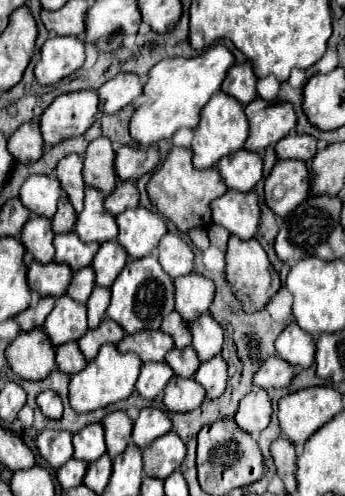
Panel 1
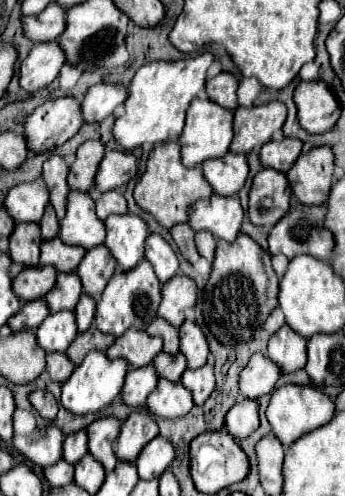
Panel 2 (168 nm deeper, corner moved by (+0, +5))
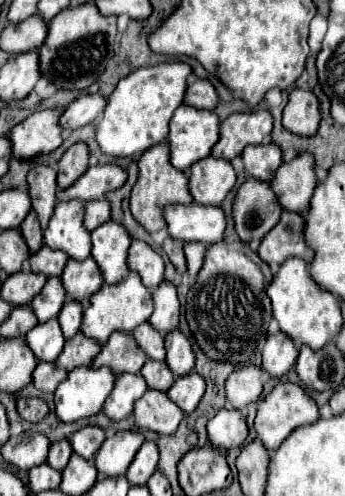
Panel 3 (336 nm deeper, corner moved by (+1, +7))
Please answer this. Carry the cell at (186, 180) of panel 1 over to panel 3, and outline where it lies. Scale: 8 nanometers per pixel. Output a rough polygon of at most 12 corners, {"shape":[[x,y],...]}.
{"shape":[[166,143],[146,149],[130,211],[146,231],[164,229],[162,207],[188,205],[186,175]]}

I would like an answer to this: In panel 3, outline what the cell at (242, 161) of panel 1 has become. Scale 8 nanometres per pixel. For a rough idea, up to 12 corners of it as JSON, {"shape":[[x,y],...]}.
{"shape":[[204,157],[188,173],[198,205],[220,205],[236,183],[226,159]]}

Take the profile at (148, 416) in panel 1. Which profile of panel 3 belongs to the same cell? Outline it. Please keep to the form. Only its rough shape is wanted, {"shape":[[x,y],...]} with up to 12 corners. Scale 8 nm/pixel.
{"shape":[[118,431],[94,455],[104,477],[124,475],[144,437]]}

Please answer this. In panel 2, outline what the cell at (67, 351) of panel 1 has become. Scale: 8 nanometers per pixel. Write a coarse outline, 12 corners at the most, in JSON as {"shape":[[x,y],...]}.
{"shape":[[67,353],[47,355],[49,379],[63,383],[75,363]]}

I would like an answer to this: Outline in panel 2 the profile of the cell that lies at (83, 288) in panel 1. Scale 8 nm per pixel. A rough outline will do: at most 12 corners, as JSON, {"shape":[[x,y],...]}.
{"shape":[[59,273],[45,295],[51,311],[73,309],[83,293],[79,275]]}

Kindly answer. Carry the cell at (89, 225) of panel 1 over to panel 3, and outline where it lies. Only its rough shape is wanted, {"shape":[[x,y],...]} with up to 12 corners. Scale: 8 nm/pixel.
{"shape":[[62,201],[44,231],[44,245],[70,259],[90,257],[84,203]]}

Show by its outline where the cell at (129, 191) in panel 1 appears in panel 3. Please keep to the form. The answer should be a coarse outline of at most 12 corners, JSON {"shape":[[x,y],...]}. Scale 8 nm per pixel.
{"shape":[[106,199],[90,201],[84,207],[84,227],[94,231],[110,221]]}

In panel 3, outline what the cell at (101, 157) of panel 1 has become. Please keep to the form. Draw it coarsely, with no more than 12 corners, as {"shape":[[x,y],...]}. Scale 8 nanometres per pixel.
{"shape":[[72,145],[58,161],[58,187],[88,169],[88,149]]}

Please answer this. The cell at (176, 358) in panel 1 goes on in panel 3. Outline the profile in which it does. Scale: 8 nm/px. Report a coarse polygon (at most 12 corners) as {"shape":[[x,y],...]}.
{"shape":[[146,361],[140,369],[148,389],[168,391],[174,375],[162,361]]}

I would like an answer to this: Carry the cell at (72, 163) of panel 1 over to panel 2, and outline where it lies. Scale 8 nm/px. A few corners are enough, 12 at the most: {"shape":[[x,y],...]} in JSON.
{"shape":[[59,155],[43,165],[59,221],[67,211],[69,165]]}

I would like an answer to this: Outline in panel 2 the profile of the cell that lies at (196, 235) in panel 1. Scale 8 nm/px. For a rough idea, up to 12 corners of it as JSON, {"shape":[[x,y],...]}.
{"shape":[[189,223],[171,227],[179,251],[189,263],[201,257],[195,251],[195,231]]}

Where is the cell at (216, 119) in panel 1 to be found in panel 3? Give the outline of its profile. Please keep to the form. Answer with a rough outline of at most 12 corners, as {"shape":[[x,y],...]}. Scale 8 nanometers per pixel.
{"shape":[[180,105],[170,119],[170,163],[186,171],[218,141],[214,111]]}

